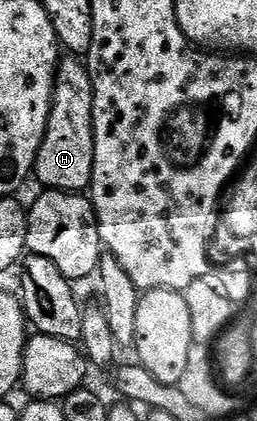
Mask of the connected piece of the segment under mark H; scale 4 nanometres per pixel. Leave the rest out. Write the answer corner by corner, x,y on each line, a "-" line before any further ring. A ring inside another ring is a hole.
78,59
59,60
54,78
54,101
50,105
48,127
36,155
33,176
47,190
82,193
89,190
94,162
94,88
90,73

